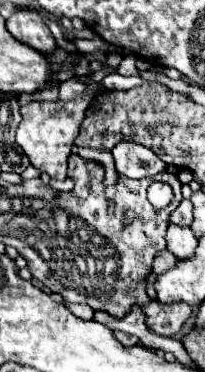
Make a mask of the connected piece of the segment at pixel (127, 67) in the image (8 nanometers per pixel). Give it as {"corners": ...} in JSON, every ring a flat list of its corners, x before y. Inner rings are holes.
{"corners":[[126,53,126,55,124,55,124,59,122,59,122,63,120,63,116,71,118,71,120,75,138,75,136,60,137,57,134,57,134,53]]}

